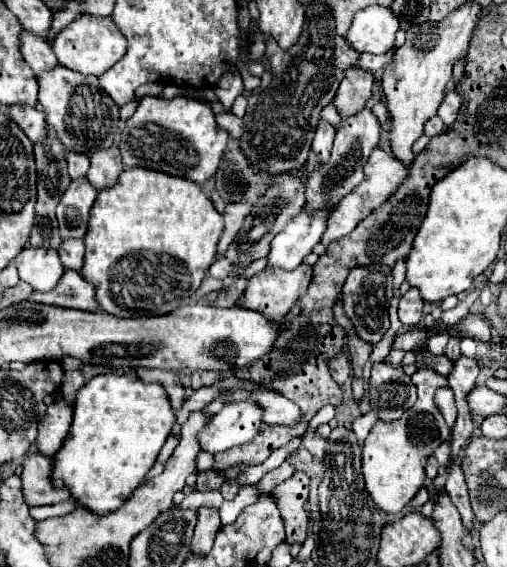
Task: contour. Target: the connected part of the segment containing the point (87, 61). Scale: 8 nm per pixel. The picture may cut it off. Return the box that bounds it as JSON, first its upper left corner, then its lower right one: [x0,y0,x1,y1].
[52,16,126,76]

